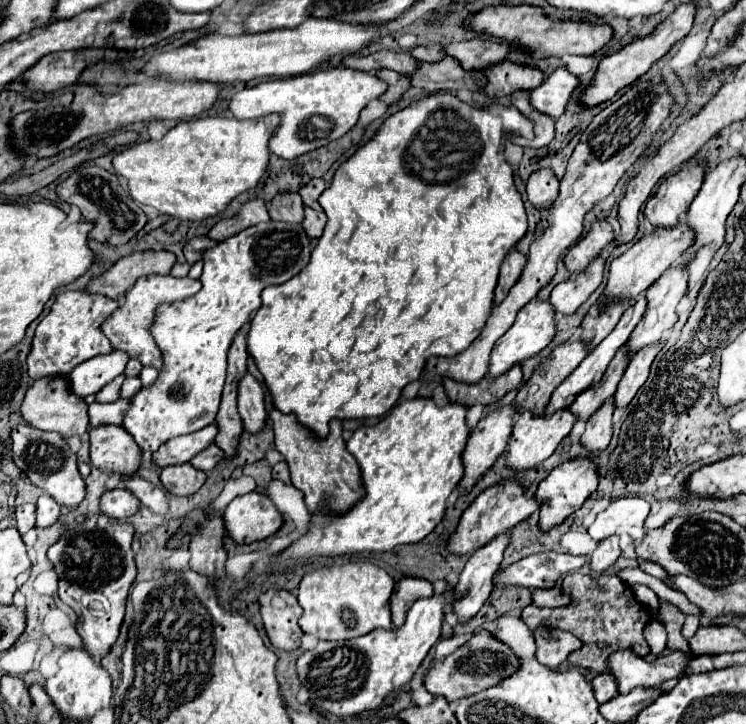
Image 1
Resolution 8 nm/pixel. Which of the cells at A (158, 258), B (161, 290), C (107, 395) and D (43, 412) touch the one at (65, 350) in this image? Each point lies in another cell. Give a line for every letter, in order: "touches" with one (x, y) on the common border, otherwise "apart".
A: touches (101, 294)
B: touches (103, 322)
C: apart
D: touches (49, 376)

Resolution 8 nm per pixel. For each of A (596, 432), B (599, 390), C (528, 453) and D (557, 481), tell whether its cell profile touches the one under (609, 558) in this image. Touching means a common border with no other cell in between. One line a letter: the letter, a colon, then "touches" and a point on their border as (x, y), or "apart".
A: apart
B: apart
C: apart
D: apart

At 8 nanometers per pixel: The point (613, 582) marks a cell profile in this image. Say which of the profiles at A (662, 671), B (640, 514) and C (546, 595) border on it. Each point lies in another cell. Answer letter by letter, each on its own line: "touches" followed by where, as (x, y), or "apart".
A: touches (618, 650)
B: apart
C: touches (558, 606)

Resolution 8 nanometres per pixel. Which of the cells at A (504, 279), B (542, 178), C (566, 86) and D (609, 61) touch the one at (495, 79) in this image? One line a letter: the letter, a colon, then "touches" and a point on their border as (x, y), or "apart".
A: apart
B: apart
C: touches (537, 86)
D: apart

